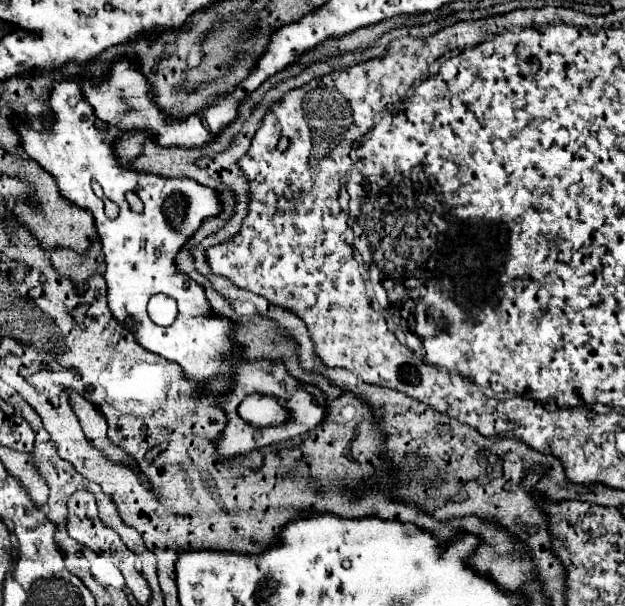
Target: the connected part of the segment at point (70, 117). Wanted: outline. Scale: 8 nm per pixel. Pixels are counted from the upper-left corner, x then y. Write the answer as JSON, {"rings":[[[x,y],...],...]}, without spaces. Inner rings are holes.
{"rings":[[[114,60],[112,64],[112,74],[110,74],[110,80],[104,82],[104,84],[76,84],[76,82],[60,82],[60,84],[54,84],[52,88],[52,94],[50,94],[50,110],[54,114],[52,122],[44,128],[44,130],[32,130],[26,122],[20,122],[16,126],[22,142],[24,142],[24,150],[28,154],[28,158],[36,160],[48,174],[54,176],[56,180],[56,186],[58,186],[58,192],[72,204],[88,210],[92,216],[94,216],[94,226],[96,226],[96,232],[100,236],[100,242],[102,242],[102,254],[104,254],[104,262],[106,262],[106,272],[104,272],[104,280],[106,280],[106,286],[108,286],[108,306],[112,310],[112,316],[124,326],[128,328],[136,342],[140,346],[144,346],[146,350],[170,360],[170,362],[176,362],[184,376],[190,380],[190,382],[196,382],[196,392],[194,396],[196,398],[212,398],[212,402],[222,408],[222,412],[226,414],[226,426],[222,428],[220,432],[220,438],[216,438],[214,442],[214,450],[216,450],[216,456],[220,460],[232,460],[236,456],[246,456],[258,448],[264,448],[268,444],[278,444],[282,440],[290,440],[294,436],[300,436],[308,430],[314,430],[318,426],[322,426],[324,418],[326,418],[326,394],[314,386],[314,384],[306,384],[306,382],[300,382],[296,380],[294,376],[288,374],[284,362],[276,362],[276,360],[268,360],[268,358],[260,358],[260,360],[248,360],[242,356],[242,346],[234,340],[234,322],[230,318],[224,318],[224,316],[218,316],[218,318],[212,318],[210,316],[210,304],[206,300],[206,296],[200,292],[200,296],[196,294],[196,282],[188,276],[184,276],[178,268],[176,268],[176,254],[184,248],[184,244],[196,234],[196,230],[208,220],[208,218],[214,218],[214,216],[220,216],[222,214],[222,202],[218,198],[218,192],[214,188],[208,188],[208,186],[202,186],[198,184],[196,180],[192,178],[186,178],[186,176],[174,176],[174,178],[166,178],[162,174],[152,174],[152,172],[142,172],[142,170],[134,170],[134,168],[124,168],[118,164],[118,156],[114,154],[114,150],[110,148],[110,144],[118,142],[122,138],[124,132],[146,132],[150,140],[154,140],[158,146],[162,148],[172,148],[172,130],[168,130],[168,116],[162,112],[162,110],[156,110],[156,106],[150,102],[150,84],[148,80],[140,74],[138,66],[128,62],[128,60]],[[96,120],[104,122],[108,126],[108,132],[110,132],[110,140],[108,140],[108,134],[102,136],[98,130],[96,130]],[[92,182],[98,182],[104,190],[104,196],[112,202],[116,202],[120,206],[120,214],[118,218],[110,220],[106,214],[104,214],[104,208],[102,208],[102,200],[94,194],[92,190]],[[126,192],[134,192],[138,194],[138,198],[142,200],[144,204],[144,210],[142,212],[134,212],[128,202],[126,202]],[[158,292],[164,292],[164,294],[170,294],[172,298],[178,300],[178,316],[174,320],[172,326],[158,326],[154,324],[150,318],[148,318],[148,312],[146,312],[146,304],[150,300],[152,294],[158,294]],[[126,318],[132,318],[132,322],[128,324]],[[224,372],[230,372],[230,388],[226,392],[216,392],[216,394],[208,394],[208,386],[212,384],[212,380]],[[252,392],[268,392],[268,394],[274,394],[278,398],[284,398],[284,404],[288,404],[288,408],[292,408],[294,412],[294,418],[292,418],[292,424],[286,424],[286,426],[278,426],[278,428],[266,428],[266,430],[260,430],[260,436],[262,440],[258,440],[258,430],[254,430],[252,426],[248,424],[240,424],[240,416],[236,416],[236,406],[240,402],[240,398],[244,398],[246,394],[252,394]]]}

